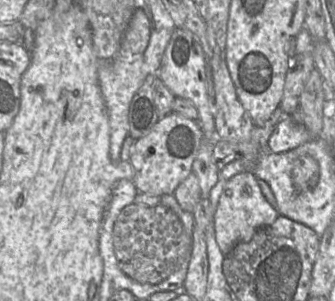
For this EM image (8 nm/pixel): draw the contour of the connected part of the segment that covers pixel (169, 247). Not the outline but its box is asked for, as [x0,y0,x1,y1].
[112,202,192,284]

